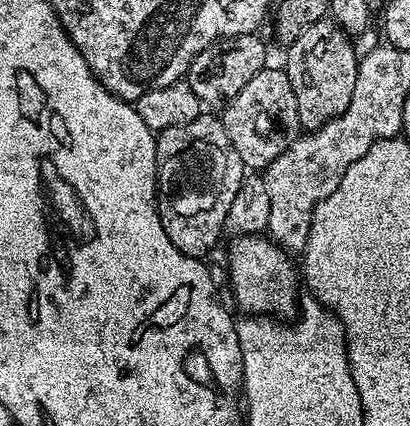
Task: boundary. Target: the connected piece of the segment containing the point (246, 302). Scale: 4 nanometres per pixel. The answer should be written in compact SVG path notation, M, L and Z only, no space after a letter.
M241 235L229 251L228 284L238 307L245 315L292 318L299 309L301 281L296 268L291 268L290 254L266 236Z

